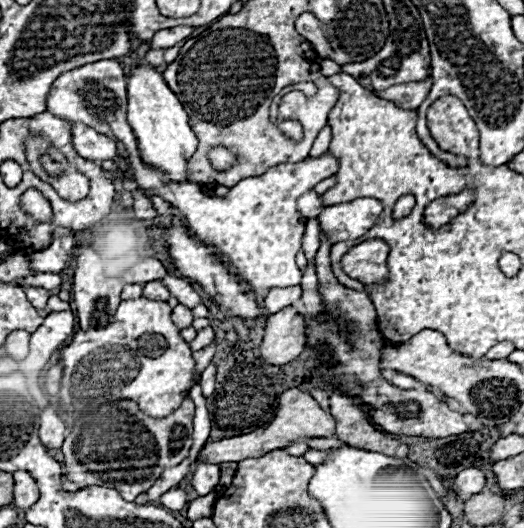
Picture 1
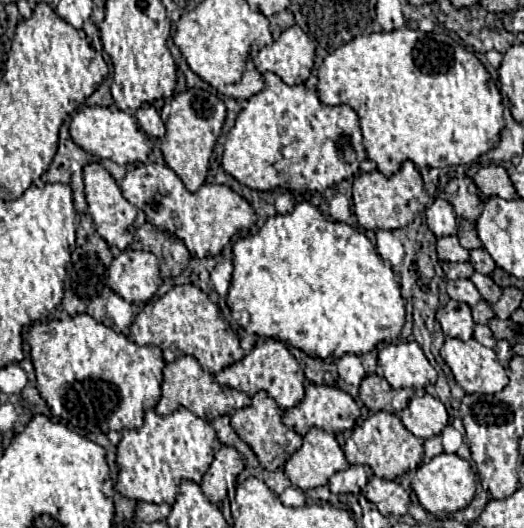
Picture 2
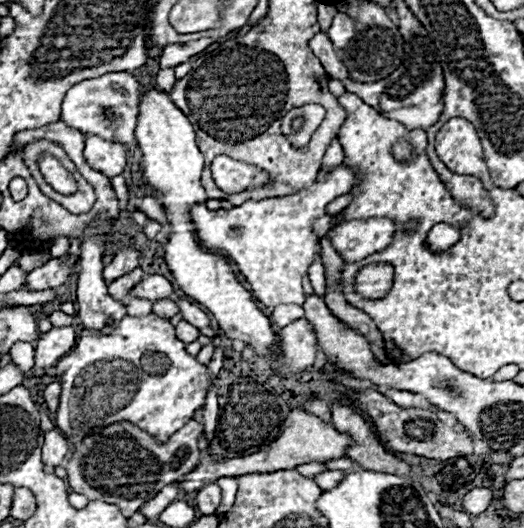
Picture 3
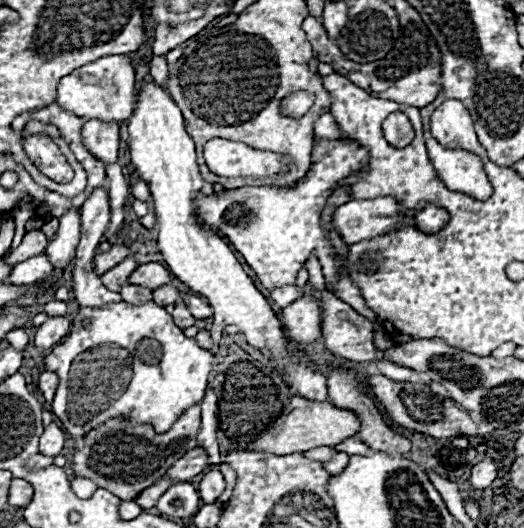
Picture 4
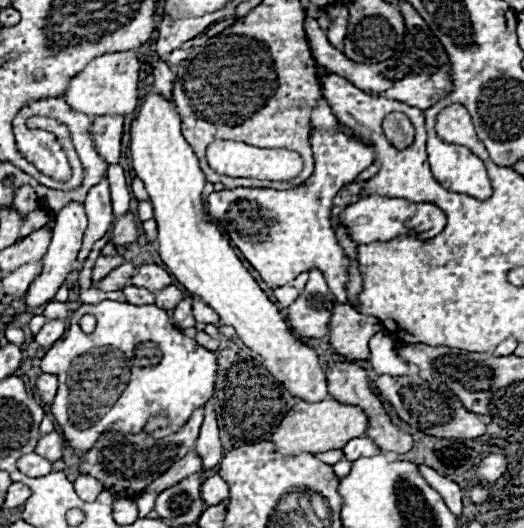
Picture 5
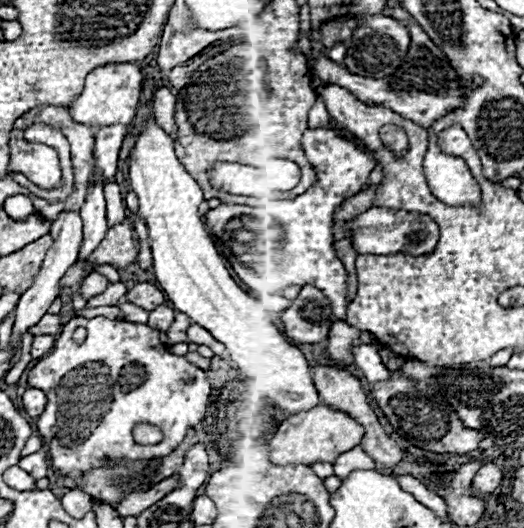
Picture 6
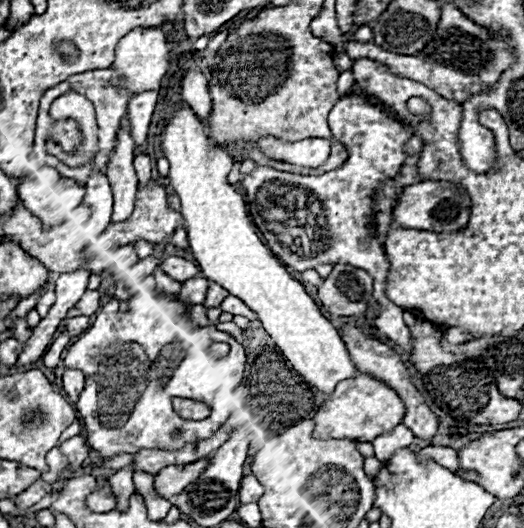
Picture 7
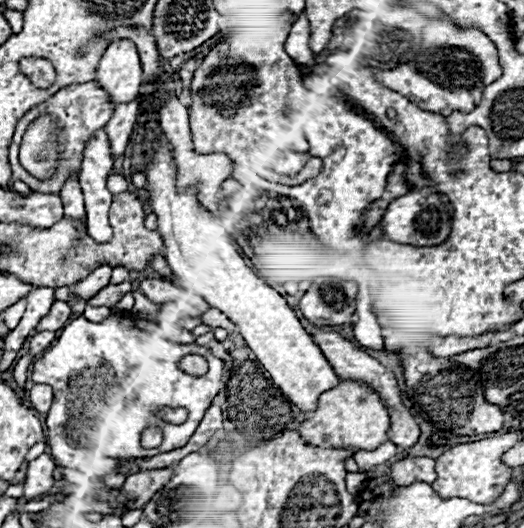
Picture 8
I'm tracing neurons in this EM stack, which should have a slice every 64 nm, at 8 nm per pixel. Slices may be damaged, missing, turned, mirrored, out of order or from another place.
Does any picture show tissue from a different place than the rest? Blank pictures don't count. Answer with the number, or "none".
2

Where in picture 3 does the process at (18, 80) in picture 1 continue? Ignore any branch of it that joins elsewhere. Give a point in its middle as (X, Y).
(93, 25)

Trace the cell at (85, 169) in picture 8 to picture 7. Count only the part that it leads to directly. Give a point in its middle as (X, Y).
(124, 180)

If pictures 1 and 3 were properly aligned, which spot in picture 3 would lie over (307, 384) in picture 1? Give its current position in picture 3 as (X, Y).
(309, 402)

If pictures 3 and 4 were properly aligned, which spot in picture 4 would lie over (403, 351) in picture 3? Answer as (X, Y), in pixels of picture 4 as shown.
(399, 331)

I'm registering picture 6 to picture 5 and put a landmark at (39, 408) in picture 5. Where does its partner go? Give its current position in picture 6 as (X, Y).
(27, 421)

